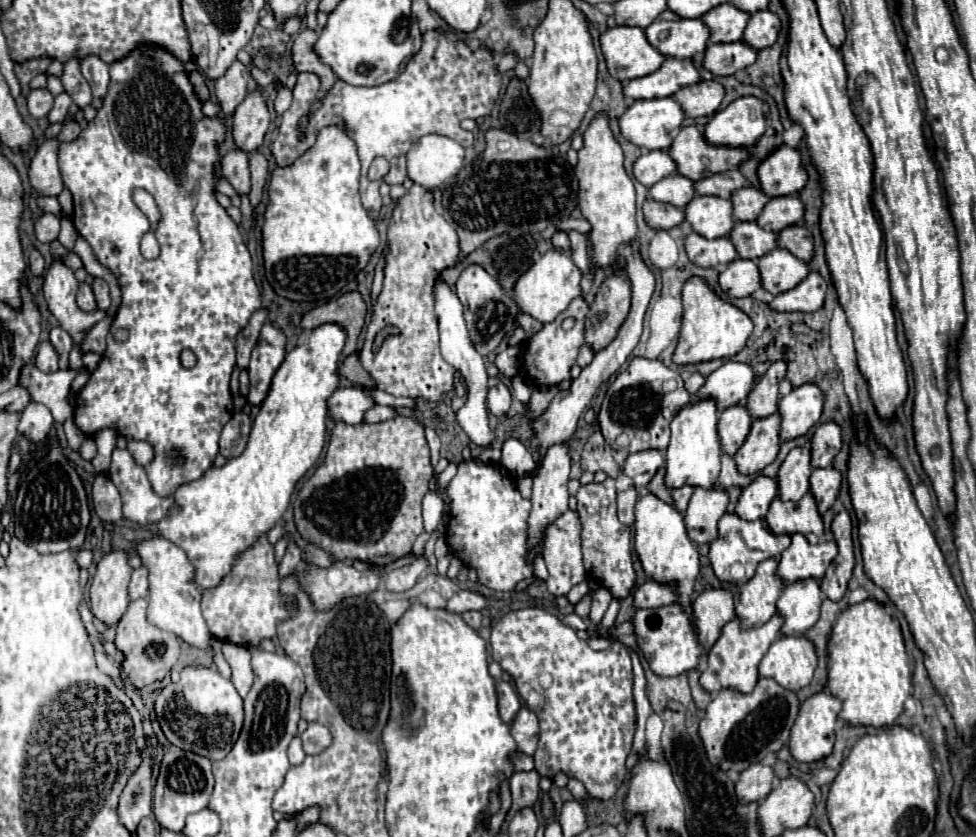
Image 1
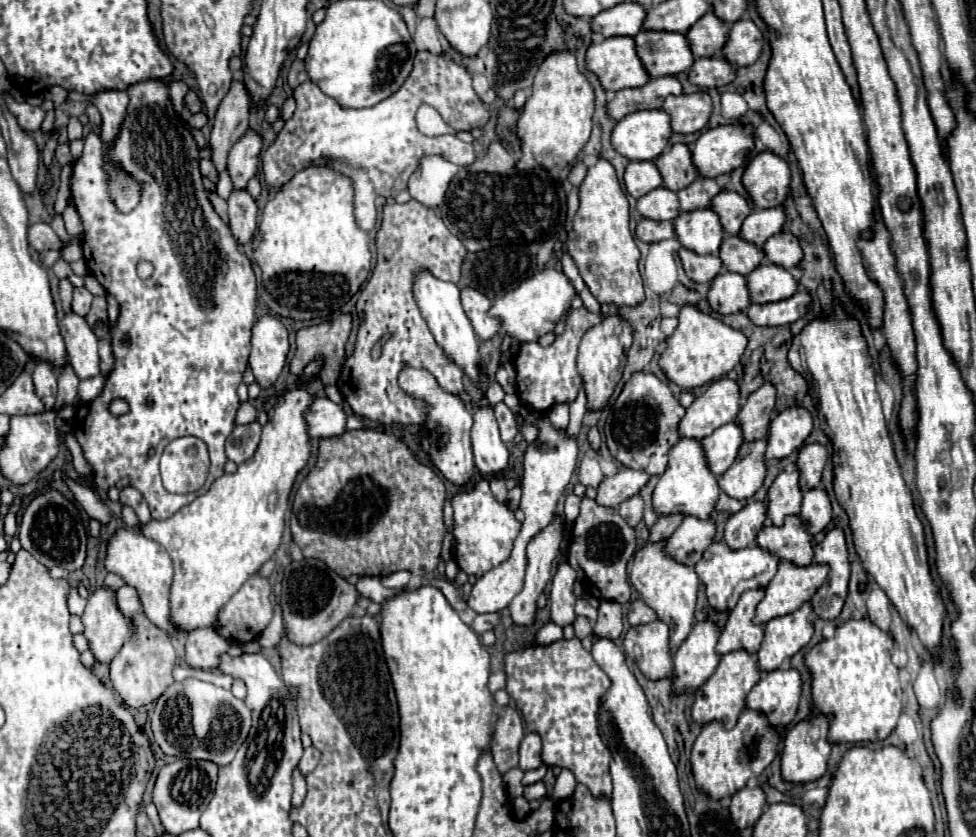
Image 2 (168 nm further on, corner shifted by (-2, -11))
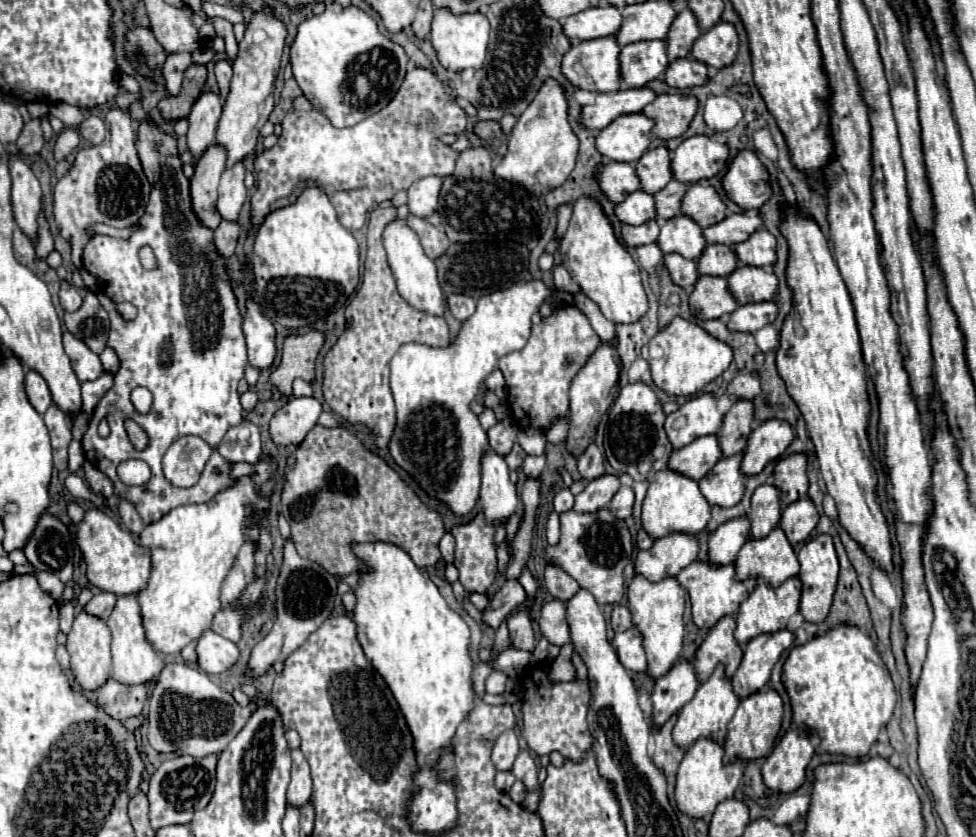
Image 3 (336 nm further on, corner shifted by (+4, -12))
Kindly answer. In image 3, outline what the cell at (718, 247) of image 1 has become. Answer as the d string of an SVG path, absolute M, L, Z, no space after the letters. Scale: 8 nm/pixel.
M678 253L664 255L664 267L668 269L672 283L678 285L678 287L682 287L682 289L690 289L696 283L696 279L698 279L696 261L684 259Z

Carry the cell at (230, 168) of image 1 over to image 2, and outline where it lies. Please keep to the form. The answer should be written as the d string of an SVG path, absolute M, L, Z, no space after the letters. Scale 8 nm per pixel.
M232 190L228 198L230 230L238 244L246 244L256 230L256 202L246 190Z

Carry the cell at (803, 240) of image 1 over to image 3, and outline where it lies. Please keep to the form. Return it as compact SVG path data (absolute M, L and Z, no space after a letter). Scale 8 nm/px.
M758 229L746 241L734 245L734 253L742 265L774 265L776 261L776 239L770 231Z

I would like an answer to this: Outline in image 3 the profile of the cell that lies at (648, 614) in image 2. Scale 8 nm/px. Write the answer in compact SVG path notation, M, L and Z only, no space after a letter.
M616 605L612 611L612 629L618 633L618 631L626 631L630 627L632 627L632 615L630 615L628 607Z

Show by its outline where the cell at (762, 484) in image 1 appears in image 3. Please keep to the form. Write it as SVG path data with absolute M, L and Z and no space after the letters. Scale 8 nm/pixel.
M738 517L722 523L708 541L708 561L714 565L730 565L736 561L738 551L748 541L750 521L746 517Z

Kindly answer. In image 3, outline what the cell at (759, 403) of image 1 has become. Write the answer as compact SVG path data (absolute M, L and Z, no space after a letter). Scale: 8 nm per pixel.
M738 399L732 409L724 415L722 427L718 431L718 443L722 445L722 457L732 457L742 453L746 447L746 439L752 431L754 421L754 405L752 401Z

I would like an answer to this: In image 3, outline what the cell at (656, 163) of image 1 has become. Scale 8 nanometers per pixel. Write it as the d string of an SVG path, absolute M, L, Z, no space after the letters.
M606 161L594 169L594 175L596 175L596 181L598 181L602 193L612 203L622 203L626 199L626 195L640 189L640 179L630 163Z

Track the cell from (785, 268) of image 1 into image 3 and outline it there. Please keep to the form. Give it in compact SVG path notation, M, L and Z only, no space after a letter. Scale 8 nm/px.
M740 265L738 269L734 269L734 273L730 273L726 281L738 305L750 301L754 303L772 301L778 289L778 279L774 273L768 273L760 267L748 267L748 265Z

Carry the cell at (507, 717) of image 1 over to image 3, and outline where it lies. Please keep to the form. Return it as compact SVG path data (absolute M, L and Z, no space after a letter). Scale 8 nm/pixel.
M510 729L510 731L506 731L498 737L498 741L494 745L494 751L492 751L492 763L498 771L510 771L518 753L520 753L518 737Z

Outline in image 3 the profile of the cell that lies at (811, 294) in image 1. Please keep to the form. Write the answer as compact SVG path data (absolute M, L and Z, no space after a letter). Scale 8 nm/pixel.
M762 301L762 303L748 303L738 305L734 313L730 315L728 329L730 331L744 331L744 333L756 333L764 325L770 325L776 317L776 303L774 301Z

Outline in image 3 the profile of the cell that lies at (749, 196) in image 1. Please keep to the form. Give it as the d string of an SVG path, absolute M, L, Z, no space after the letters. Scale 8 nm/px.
M694 183L690 189L686 189L686 197L682 197L682 215L698 221L698 225L706 229L726 217L726 205L714 187Z

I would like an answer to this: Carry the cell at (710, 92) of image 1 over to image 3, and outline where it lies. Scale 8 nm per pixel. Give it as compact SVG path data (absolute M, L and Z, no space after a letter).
M658 95L642 113L654 121L652 135L658 139L682 137L698 109L694 95Z

